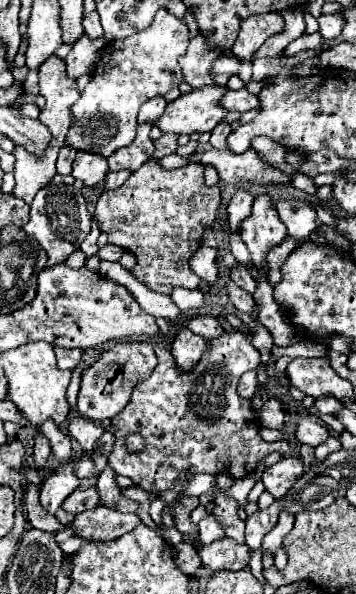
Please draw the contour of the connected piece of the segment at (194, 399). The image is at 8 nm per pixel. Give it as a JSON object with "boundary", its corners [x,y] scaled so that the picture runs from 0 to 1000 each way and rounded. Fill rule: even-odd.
{"boundary":[[[683,556],[632,559],[604,572],[581,572],[581,593],[570,596],[570,606],[537,620],[537,626],[503,623],[486,596],[452,579],[441,579],[435,593],[447,609],[424,633],[379,646],[362,680],[312,707],[301,721],[323,731],[306,785],[329,798],[368,805],[374,815],[402,822],[413,832],[435,832],[463,842],[469,855],[480,855],[492,889],[508,899],[537,902],[559,926],[553,882],[531,872],[531,865],[559,852],[559,838],[508,835],[520,815],[497,811],[525,811],[553,798],[638,798],[654,808],[688,805],[716,795],[722,781],[750,764],[789,761],[801,768],[812,744],[801,737],[744,744],[728,731],[733,707],[728,700],[716,704],[705,673],[666,663],[671,636],[733,613],[733,596],[705,582],[705,572]],[[604,623],[632,623],[632,633]],[[368,727],[390,727],[413,741],[413,754],[390,764],[362,764],[346,737],[334,734]],[[508,795],[525,795],[525,801],[508,805]]]}

